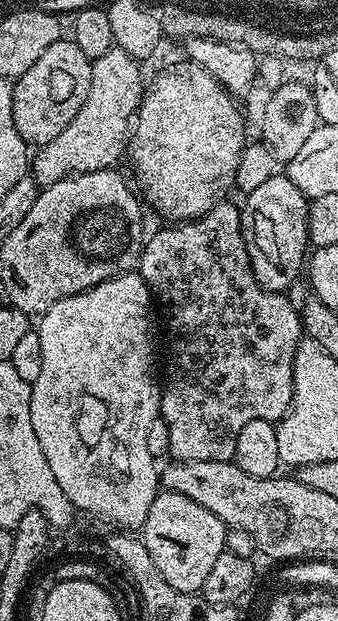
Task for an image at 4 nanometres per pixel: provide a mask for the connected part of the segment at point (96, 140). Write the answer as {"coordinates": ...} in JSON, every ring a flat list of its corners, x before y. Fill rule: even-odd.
{"coordinates":[[115,48,93,61,90,92,82,108,78,108,78,116,74,116,74,120,70,120,65,130,54,136,50,144,39,147,31,155,30,174,37,186,43,188,74,174,107,170,115,167,120,157,125,157,130,123,142,97,140,70,136,66,139,66,137,59]]}

